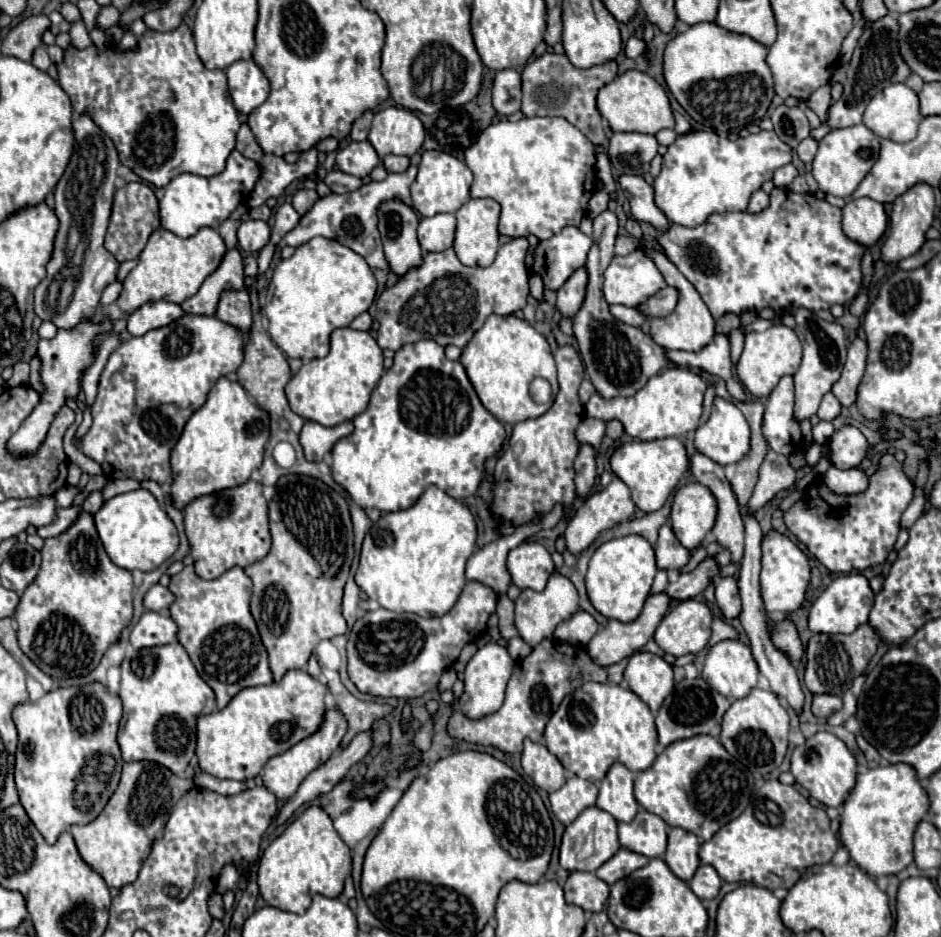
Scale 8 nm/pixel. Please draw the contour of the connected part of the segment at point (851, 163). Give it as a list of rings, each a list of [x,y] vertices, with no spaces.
[[[865,124],[829,132],[819,142],[819,150],[813,160],[813,170],[811,170],[819,188],[825,194],[833,194],[833,196],[841,196],[841,198],[851,196],[855,192],[855,188],[859,186],[859,182],[865,178],[865,174],[875,164],[875,160],[879,156],[879,142],[881,142],[881,138],[875,136]]]

